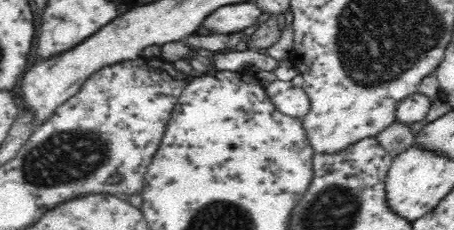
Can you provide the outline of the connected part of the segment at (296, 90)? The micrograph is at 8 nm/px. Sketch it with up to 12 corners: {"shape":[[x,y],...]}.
{"shape":[[276,80],[266,87],[274,107],[303,118],[310,110],[306,91]]}

